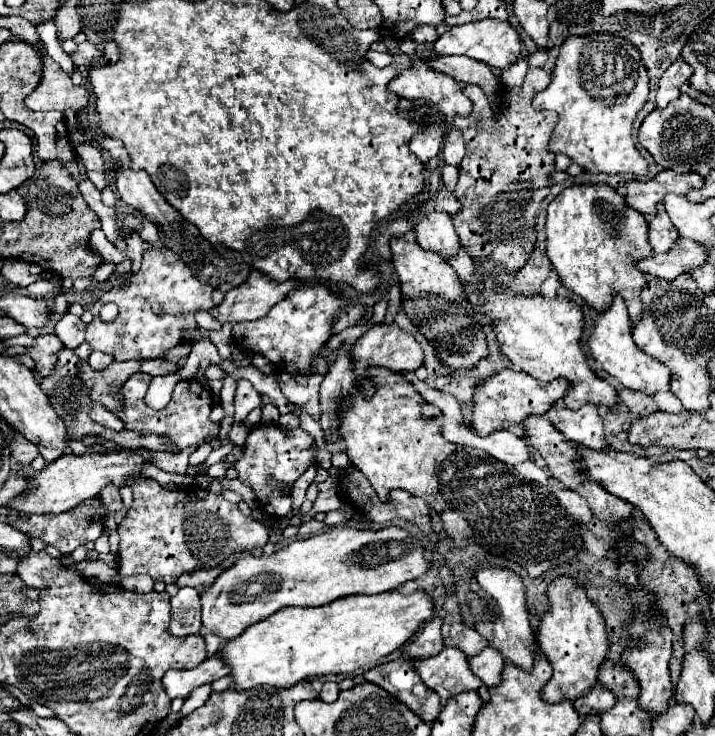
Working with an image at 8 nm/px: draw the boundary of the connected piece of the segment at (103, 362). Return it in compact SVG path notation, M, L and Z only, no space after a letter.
M93 351L91 357L89 357L89 365L93 369L105 369L107 365L111 365L115 359L111 355L105 355L105 353L99 353L99 351Z

